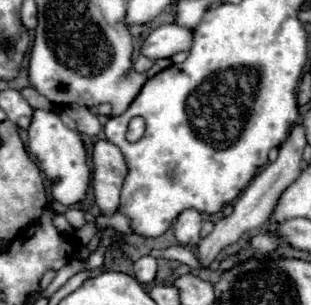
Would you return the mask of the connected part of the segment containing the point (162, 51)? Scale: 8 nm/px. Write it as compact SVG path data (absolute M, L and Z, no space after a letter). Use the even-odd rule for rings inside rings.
M166 24L154 28L142 42L140 54L158 60L158 58L170 58L176 52L188 52L192 44L192 30L182 28L178 24Z

